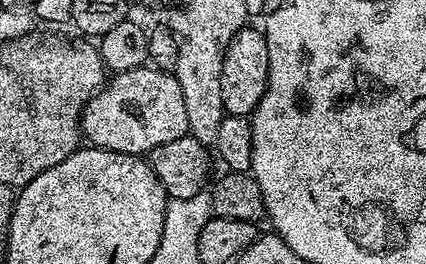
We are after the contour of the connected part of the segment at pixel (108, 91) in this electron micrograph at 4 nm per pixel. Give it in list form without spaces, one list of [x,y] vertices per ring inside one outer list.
[[[151,65],[115,72],[96,92],[96,96],[84,106],[80,129],[83,138],[93,147],[127,155],[147,156],[158,145],[166,145],[166,141],[178,141],[178,137],[188,134],[186,100],[182,98],[182,85],[178,85],[175,74],[157,71]]]

